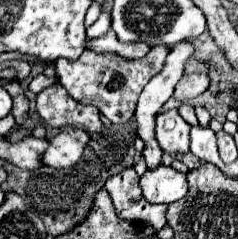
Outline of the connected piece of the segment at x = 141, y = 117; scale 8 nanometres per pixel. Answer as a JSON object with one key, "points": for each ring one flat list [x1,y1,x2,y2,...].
{"points":[[181,41,173,47,173,51,167,55,167,61,165,61,165,67,161,73,157,73,143,89,141,97,139,97,139,103,137,103,137,111,135,111,135,121,137,121,137,133,139,137,145,141,145,149,143,149,143,157,145,157,145,163,147,163,147,169,155,169,157,165,161,165,161,155,163,151,159,149,157,141,155,141,155,133,153,133,153,127,155,127,155,115,159,113,159,109,163,107,163,103,173,95,173,89,177,85,177,81,181,79,183,75,183,69,185,69,185,63,187,59,193,55,193,45,189,41]]}

